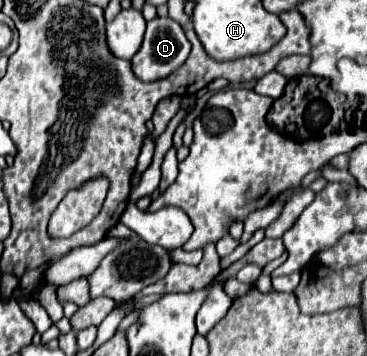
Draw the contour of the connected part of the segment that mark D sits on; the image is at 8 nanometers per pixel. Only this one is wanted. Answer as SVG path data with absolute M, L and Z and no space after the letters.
M155 17L147 23L143 45L131 59L133 71L141 81L169 77L169 73L183 65L189 49L191 45L177 21L171 17Z

